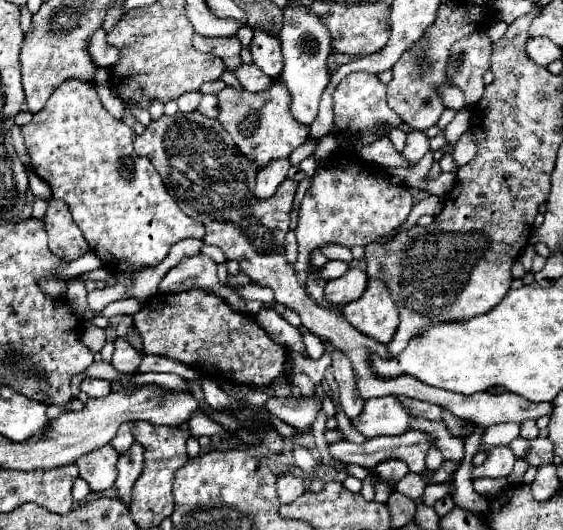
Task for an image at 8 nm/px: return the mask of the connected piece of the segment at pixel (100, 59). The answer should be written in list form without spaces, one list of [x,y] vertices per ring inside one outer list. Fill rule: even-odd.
[[[98,28],[98,30],[90,36],[88,50],[90,50],[90,56],[92,56],[94,64],[98,64],[98,66],[102,66],[102,68],[114,66],[114,64],[120,60],[120,52],[116,50],[116,46],[108,46],[108,42],[106,42],[106,32],[104,32],[102,28]]]

